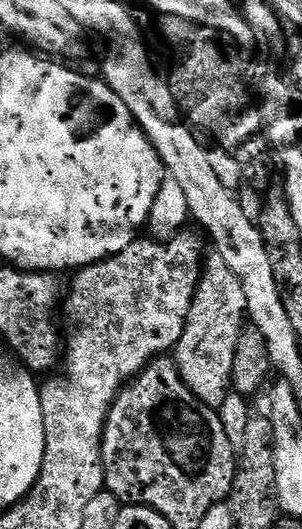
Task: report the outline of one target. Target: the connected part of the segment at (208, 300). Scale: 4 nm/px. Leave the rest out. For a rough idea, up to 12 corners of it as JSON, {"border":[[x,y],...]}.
{"border":[[207,253],[172,351],[205,406],[231,393],[244,284]]}

